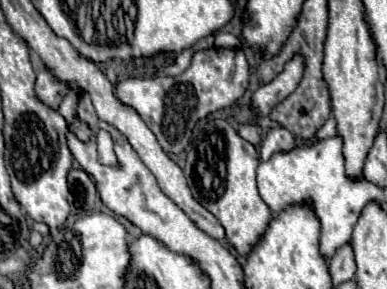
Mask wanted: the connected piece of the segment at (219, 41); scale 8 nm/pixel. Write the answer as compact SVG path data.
M218 31L214 35L216 39L216 47L228 47L228 49L234 49L234 47L240 47L240 39L230 35L230 33L224 33L224 31Z

